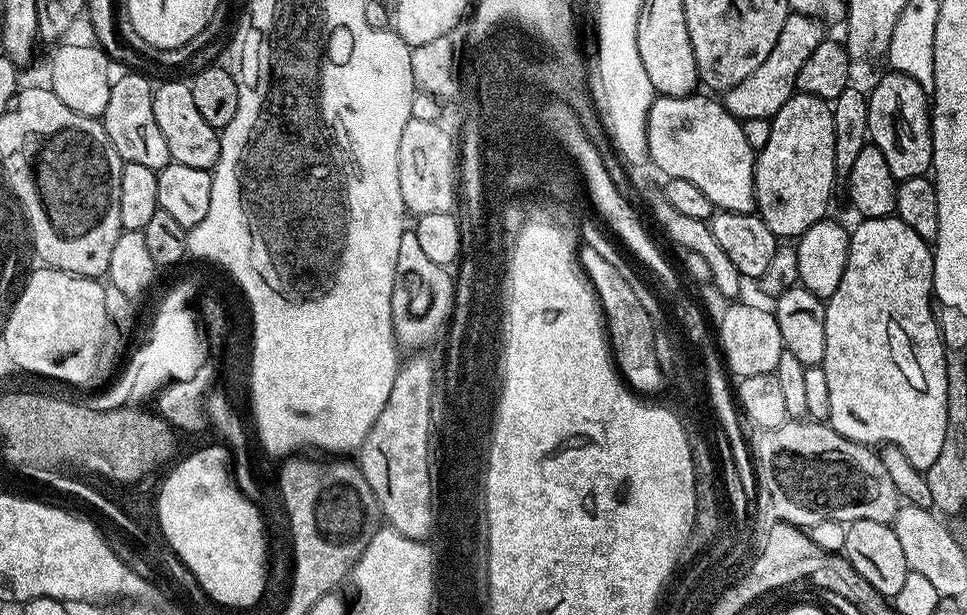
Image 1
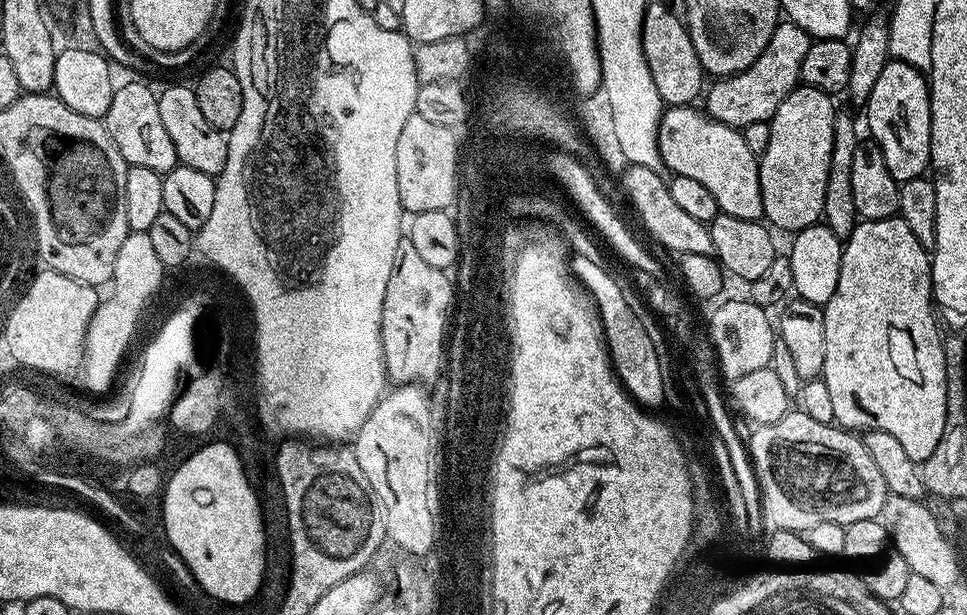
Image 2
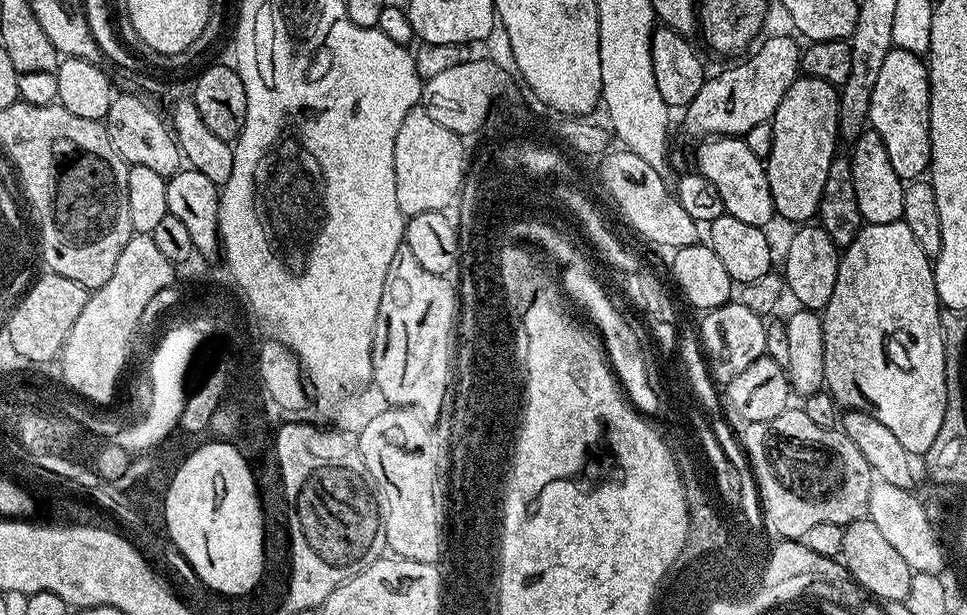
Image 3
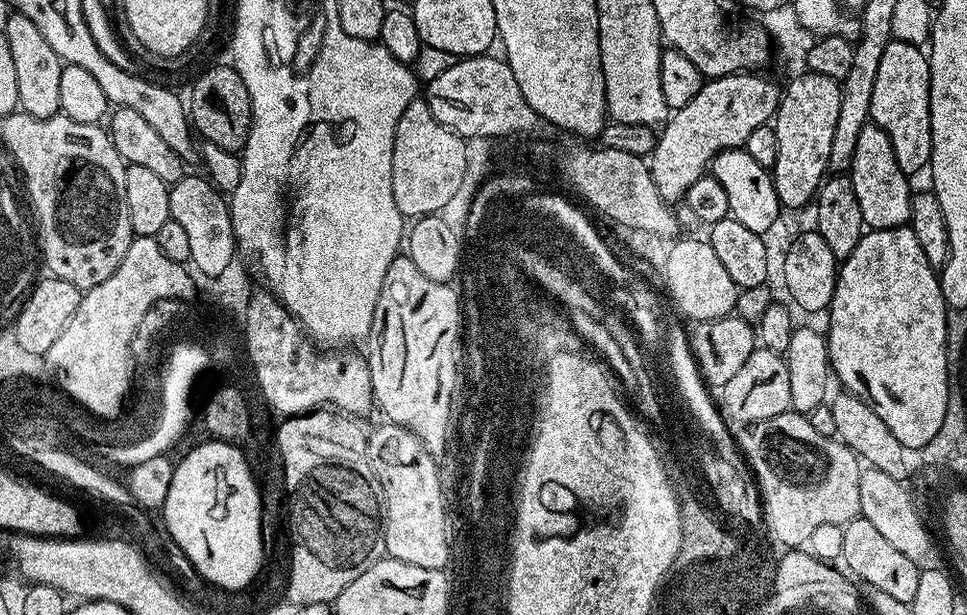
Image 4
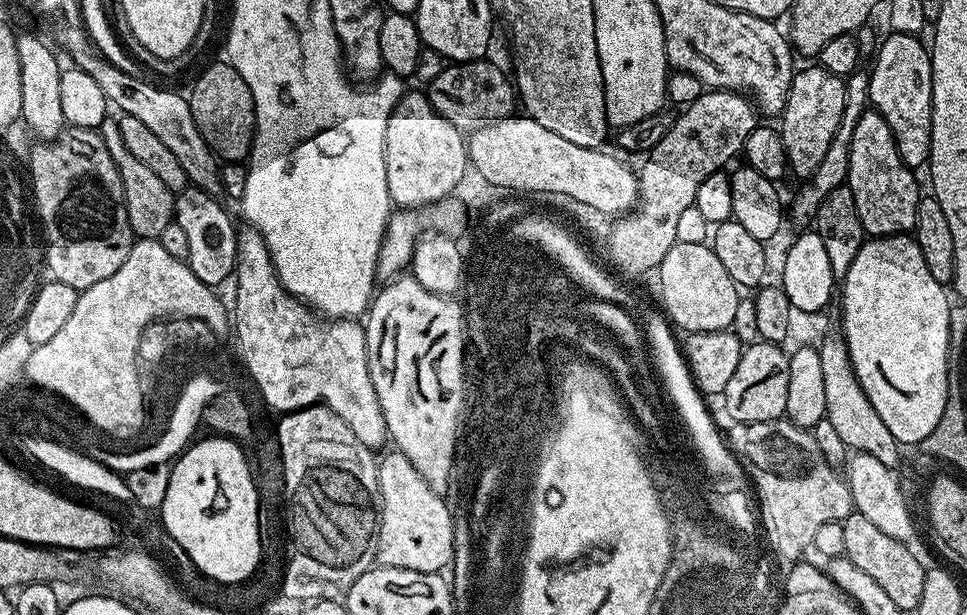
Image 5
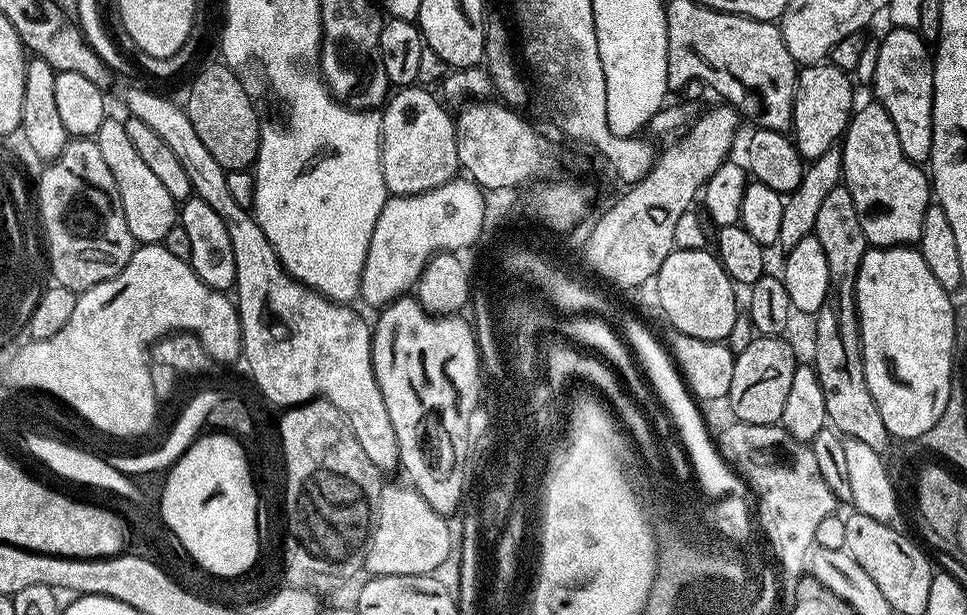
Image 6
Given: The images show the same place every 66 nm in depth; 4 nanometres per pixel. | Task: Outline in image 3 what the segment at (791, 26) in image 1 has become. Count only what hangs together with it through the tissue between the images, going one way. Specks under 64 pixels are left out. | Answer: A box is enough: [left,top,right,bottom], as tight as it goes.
[683,36,801,138]

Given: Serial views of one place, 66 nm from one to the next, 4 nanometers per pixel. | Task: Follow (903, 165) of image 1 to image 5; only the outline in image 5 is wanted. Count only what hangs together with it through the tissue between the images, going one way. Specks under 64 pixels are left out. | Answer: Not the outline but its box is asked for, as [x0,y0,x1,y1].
[868,31,932,170]

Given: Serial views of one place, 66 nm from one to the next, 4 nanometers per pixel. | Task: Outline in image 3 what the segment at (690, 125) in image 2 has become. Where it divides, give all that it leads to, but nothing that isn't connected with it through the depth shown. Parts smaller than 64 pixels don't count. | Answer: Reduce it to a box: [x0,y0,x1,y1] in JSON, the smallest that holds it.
[695,136,776,228]

